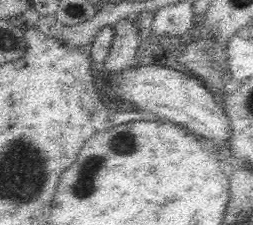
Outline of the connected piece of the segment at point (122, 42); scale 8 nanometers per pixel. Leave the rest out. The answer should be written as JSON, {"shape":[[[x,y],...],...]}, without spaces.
{"shape":[[[133,18],[124,19],[112,26],[114,40],[105,60],[105,68],[110,75],[123,72],[134,65],[134,56],[141,41],[134,21]]]}

